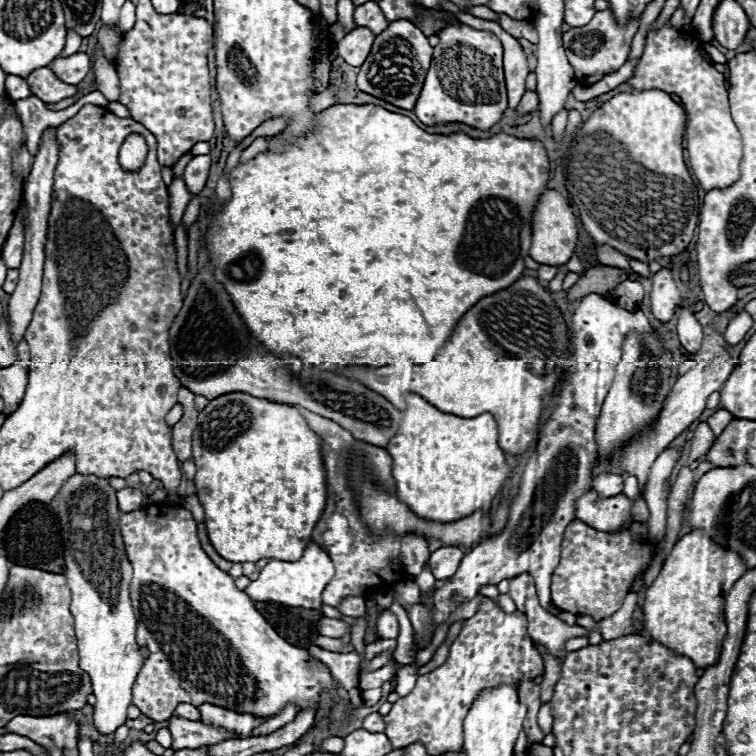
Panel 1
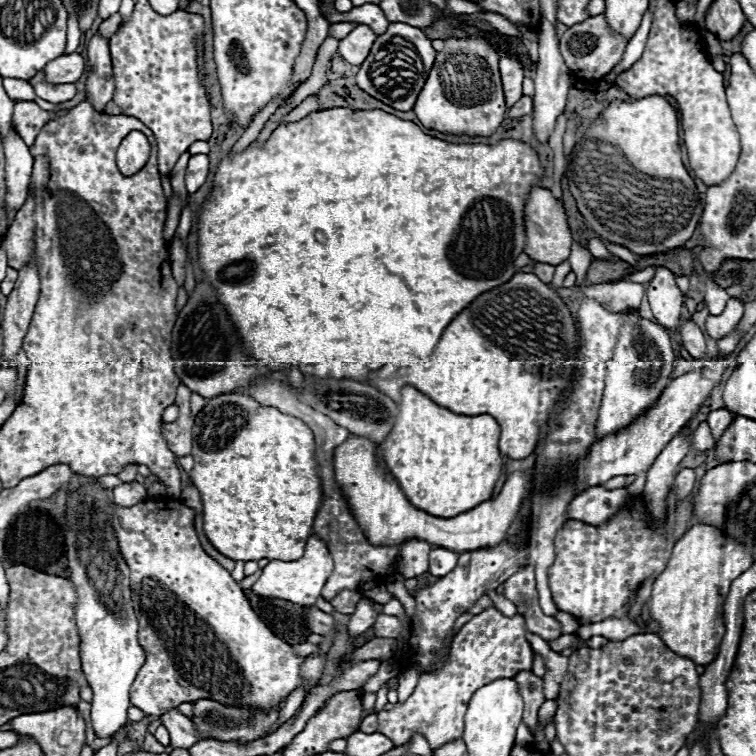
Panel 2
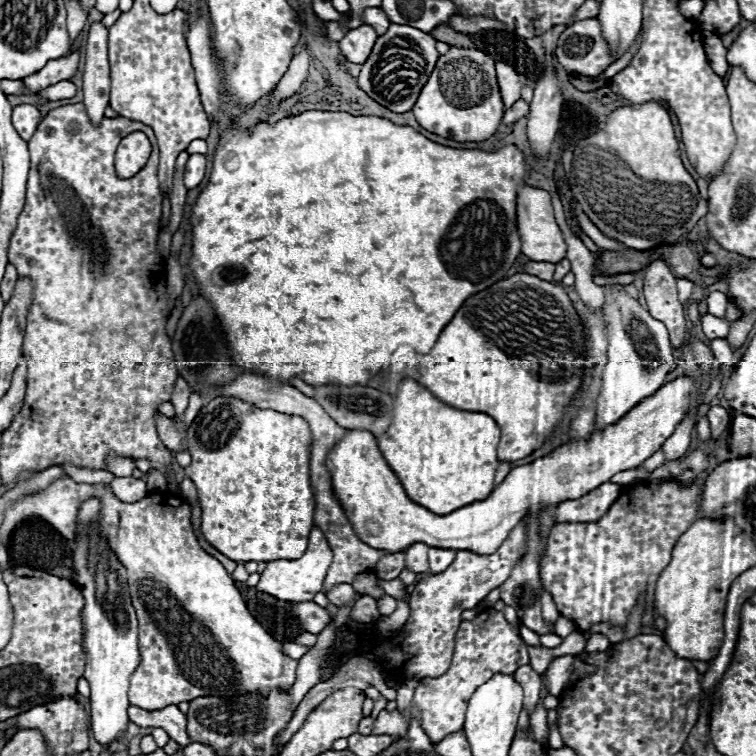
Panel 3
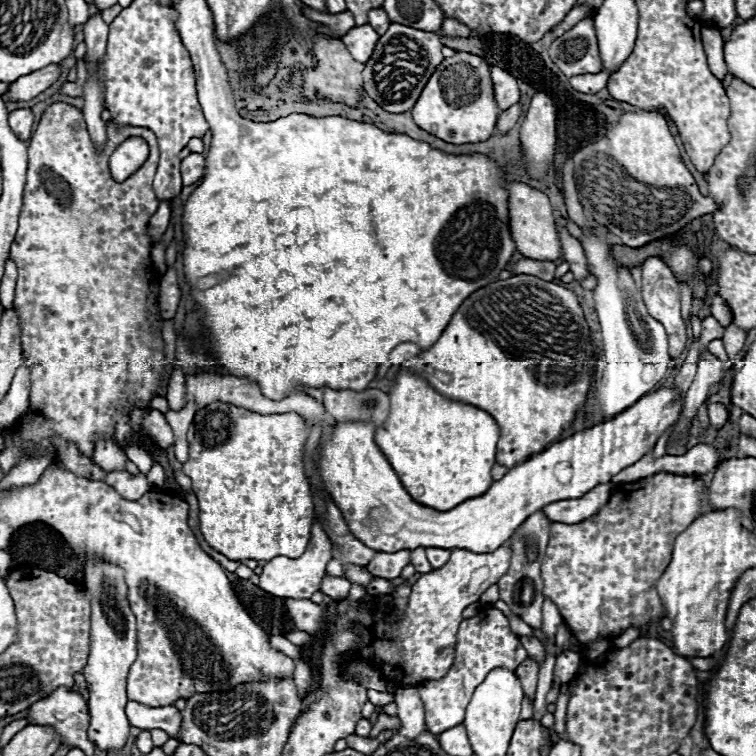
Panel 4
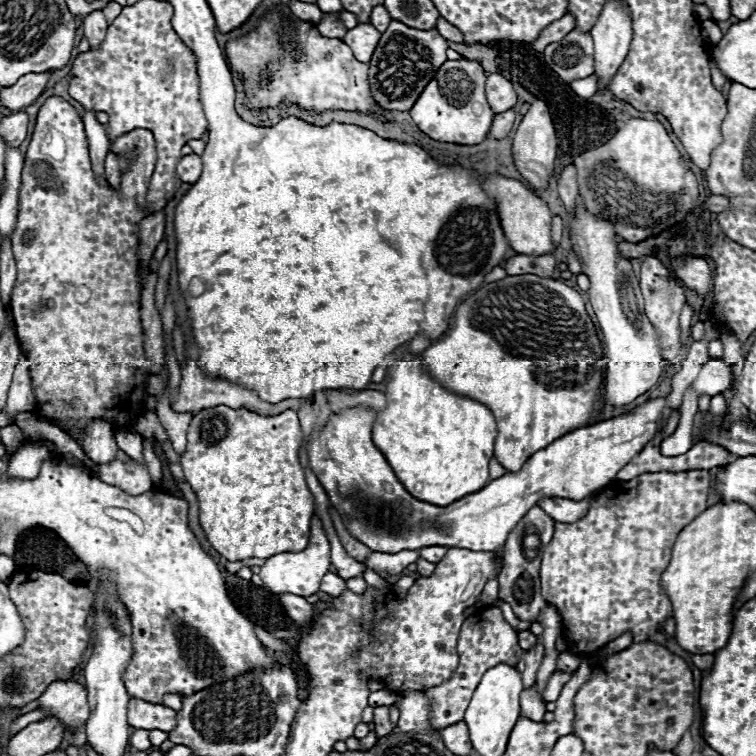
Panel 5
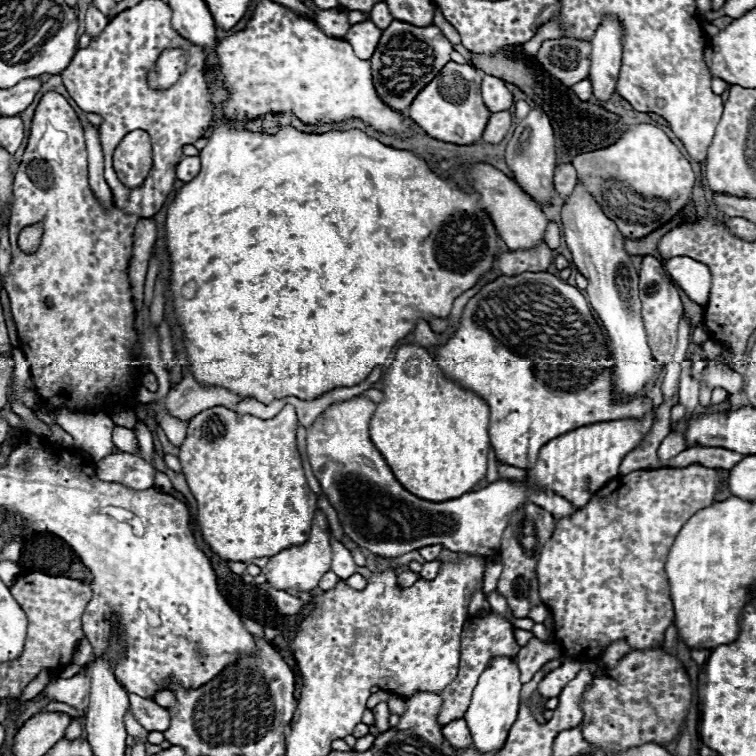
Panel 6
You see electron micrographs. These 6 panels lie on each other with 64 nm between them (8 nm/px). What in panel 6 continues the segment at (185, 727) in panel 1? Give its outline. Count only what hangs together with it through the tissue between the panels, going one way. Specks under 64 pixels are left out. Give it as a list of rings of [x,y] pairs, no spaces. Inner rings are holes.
[[[129,693],[128,696],[134,717],[148,732],[152,730],[164,732],[170,726],[168,708],[162,708],[154,700],[148,700],[136,694]]]

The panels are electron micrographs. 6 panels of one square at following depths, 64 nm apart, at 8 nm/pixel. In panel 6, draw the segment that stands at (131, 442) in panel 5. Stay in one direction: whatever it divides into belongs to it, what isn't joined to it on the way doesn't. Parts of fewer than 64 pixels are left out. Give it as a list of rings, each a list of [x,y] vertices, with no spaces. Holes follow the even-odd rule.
[[[116,426],[112,432],[112,438],[114,438],[114,446],[118,450],[128,452],[128,454],[138,454],[138,440],[136,440],[136,434],[132,428]]]

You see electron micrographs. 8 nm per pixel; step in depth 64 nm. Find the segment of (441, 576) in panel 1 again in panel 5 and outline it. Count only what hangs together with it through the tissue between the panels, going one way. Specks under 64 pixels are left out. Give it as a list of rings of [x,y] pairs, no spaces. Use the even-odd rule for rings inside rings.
[[[426,546],[420,550],[420,554],[432,564],[438,564],[446,556],[446,552],[448,552],[448,548],[444,548],[444,546]]]

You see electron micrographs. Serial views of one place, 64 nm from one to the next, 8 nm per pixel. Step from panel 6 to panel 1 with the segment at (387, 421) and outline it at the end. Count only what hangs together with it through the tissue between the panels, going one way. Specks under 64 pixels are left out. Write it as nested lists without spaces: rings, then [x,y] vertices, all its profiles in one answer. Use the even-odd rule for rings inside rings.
[[[406,394],[406,404],[408,406],[404,410],[398,434],[386,446],[394,460],[392,474],[396,480],[398,498],[414,514],[432,522],[456,522],[468,514],[474,514],[476,510],[488,512],[510,478],[510,466],[506,464],[504,452],[498,446],[498,426],[494,418],[490,414],[480,414],[476,418],[444,414],[418,394]]]

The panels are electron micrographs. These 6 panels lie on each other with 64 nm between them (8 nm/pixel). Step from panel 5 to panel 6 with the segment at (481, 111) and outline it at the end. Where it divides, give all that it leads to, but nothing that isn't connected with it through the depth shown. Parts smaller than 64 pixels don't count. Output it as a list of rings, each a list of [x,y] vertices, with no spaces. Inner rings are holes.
[[[448,62],[436,78],[424,86],[424,90],[414,98],[414,102],[408,108],[410,118],[432,138],[452,144],[474,144],[480,140],[480,134],[484,134],[484,126],[488,124],[488,118],[492,112],[484,106],[480,82],[482,72],[478,72],[472,64],[456,64]]]

